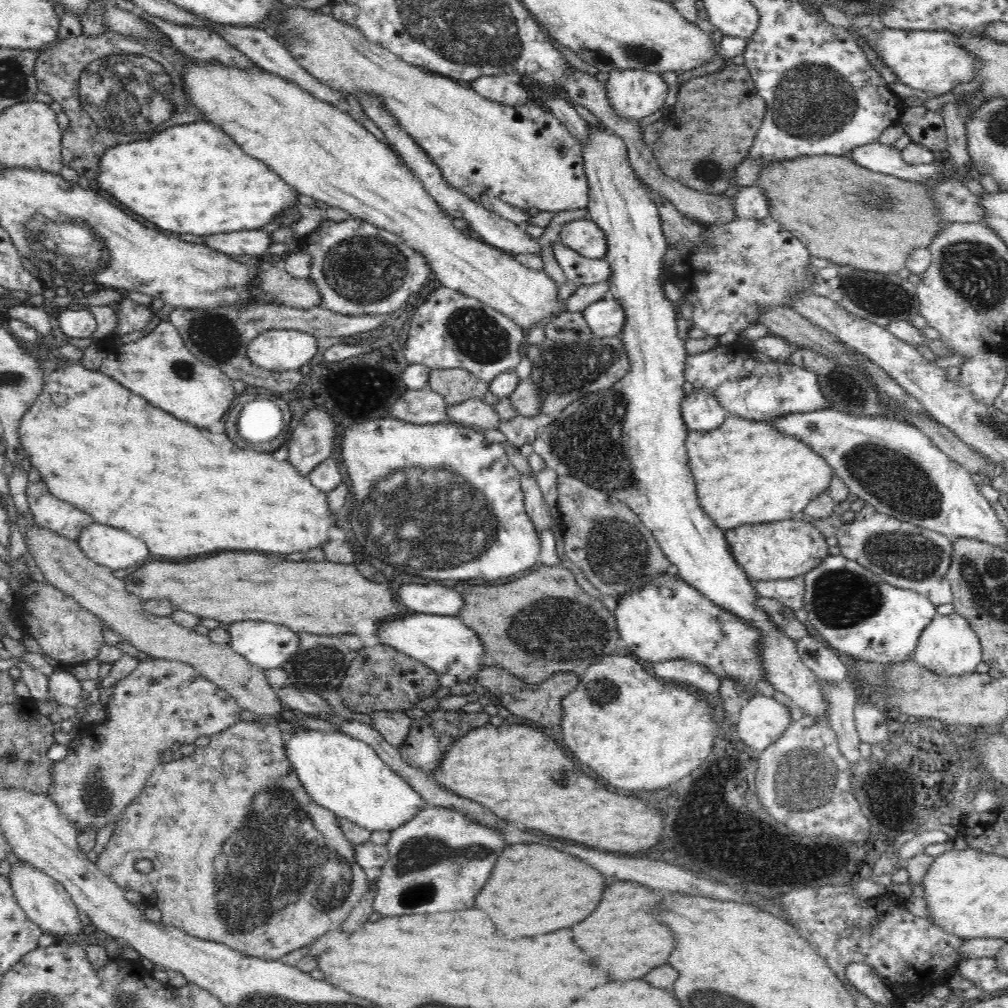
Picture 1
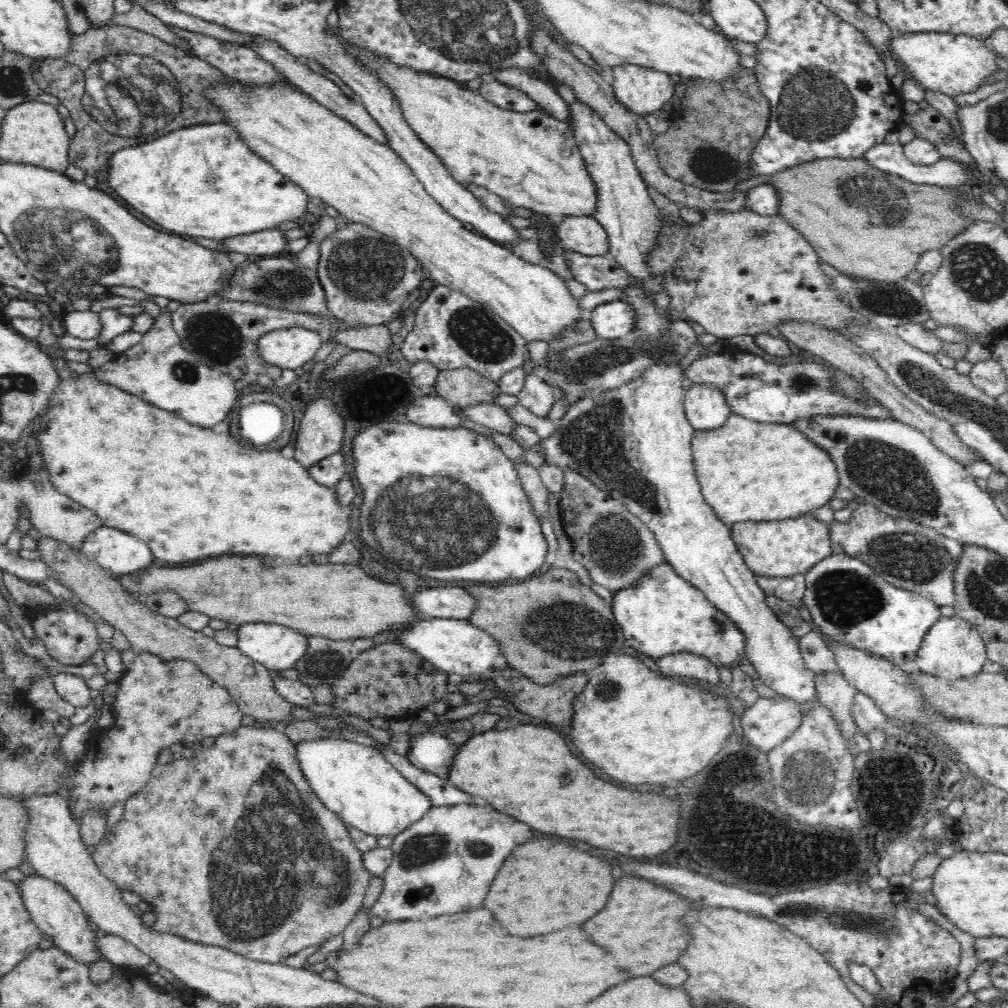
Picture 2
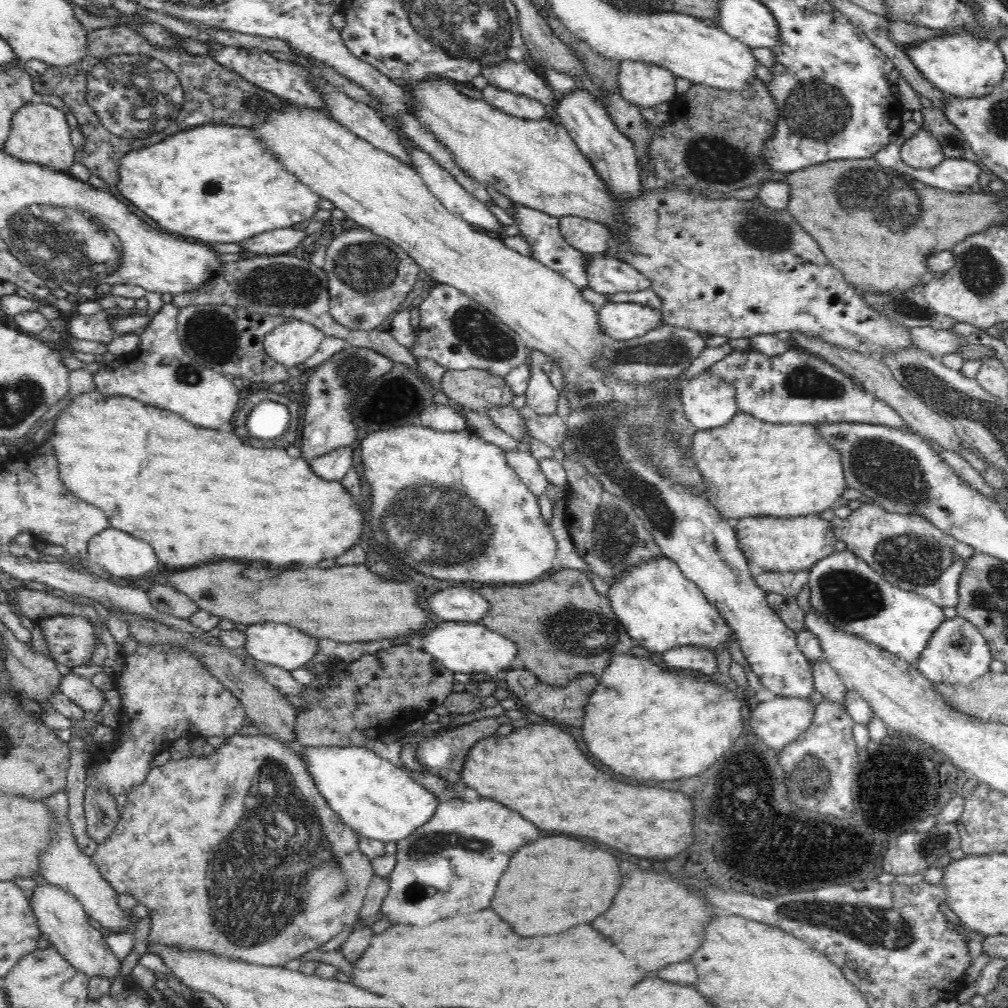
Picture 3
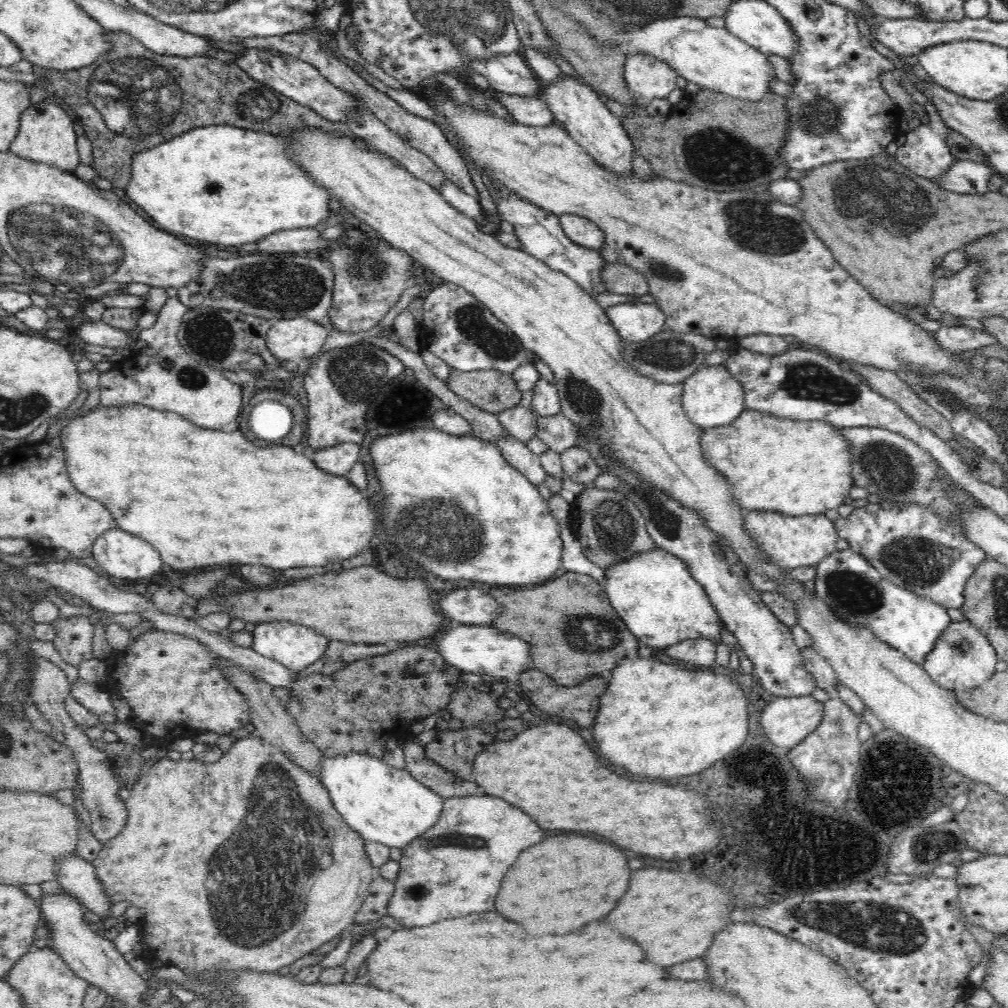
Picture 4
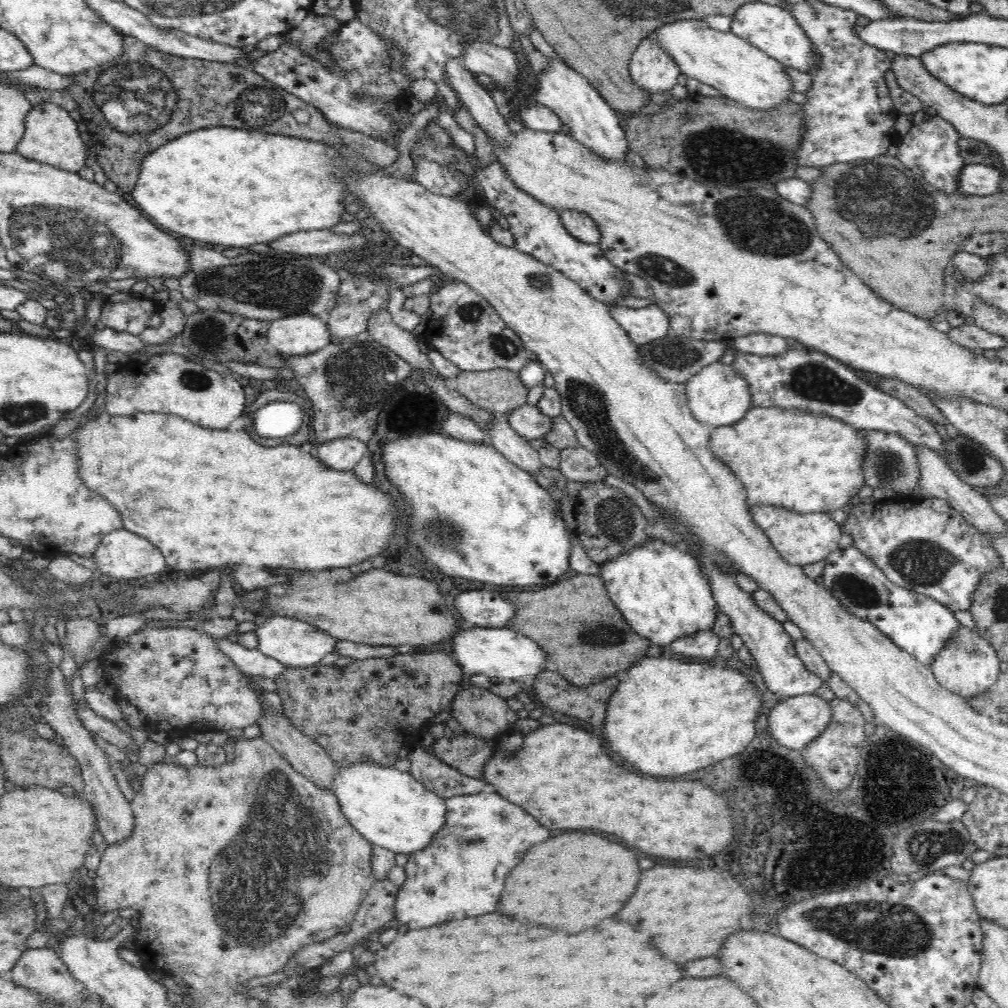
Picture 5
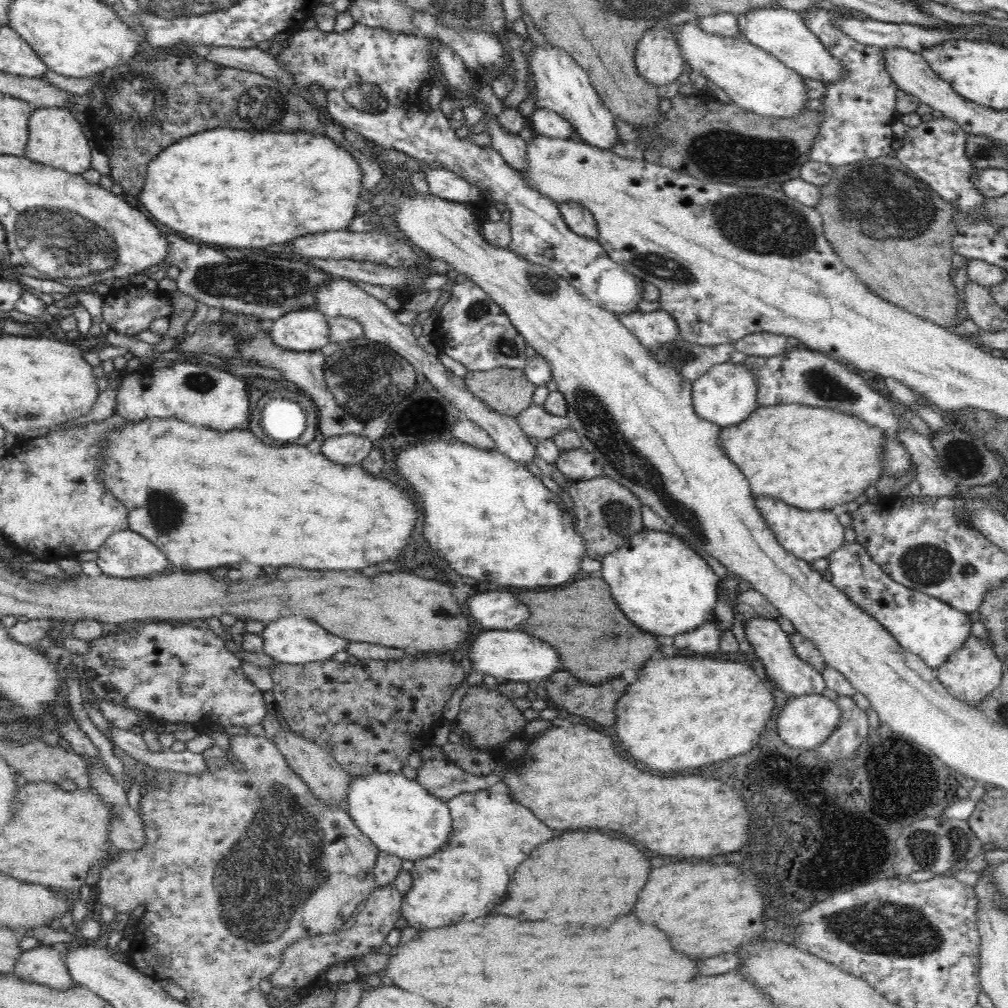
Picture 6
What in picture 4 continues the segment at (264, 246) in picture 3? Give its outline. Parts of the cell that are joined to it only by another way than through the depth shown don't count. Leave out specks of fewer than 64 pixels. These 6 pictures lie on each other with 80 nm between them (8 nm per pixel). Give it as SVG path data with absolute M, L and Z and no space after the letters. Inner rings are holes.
M297 228L294 230L282 230L276 234L270 234L268 238L260 238L260 242L256 242L258 252L260 253L275 253L289 252L298 253L303 251L316 251L324 256L328 252L327 248L329 240L322 240L319 237L319 232L310 228Z

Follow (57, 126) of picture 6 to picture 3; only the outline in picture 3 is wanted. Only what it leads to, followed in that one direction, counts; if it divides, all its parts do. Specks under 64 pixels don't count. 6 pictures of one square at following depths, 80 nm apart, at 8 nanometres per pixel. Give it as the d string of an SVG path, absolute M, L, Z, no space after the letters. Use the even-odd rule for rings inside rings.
M39 100L15 110L8 142L6 142L3 151L26 162L35 162L40 166L49 166L54 170L68 172L75 163L75 148L70 139L70 125L68 125L64 110Z

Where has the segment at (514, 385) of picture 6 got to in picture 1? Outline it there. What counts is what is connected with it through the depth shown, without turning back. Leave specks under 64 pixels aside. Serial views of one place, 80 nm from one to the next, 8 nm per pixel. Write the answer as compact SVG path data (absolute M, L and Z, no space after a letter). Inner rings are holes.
M432 369L428 385L444 397L448 407L468 399L482 399L490 392L490 382L475 378L463 369Z

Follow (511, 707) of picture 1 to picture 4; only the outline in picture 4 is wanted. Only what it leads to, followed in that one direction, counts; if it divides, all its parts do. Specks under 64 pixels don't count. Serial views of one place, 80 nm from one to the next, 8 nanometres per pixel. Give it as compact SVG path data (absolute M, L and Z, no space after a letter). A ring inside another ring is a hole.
M532 668L519 674L518 686L522 696L529 698L531 703L542 712L546 712L550 716L560 716L560 718L573 720L578 726L588 729L594 725L599 698L607 687L607 677L605 675L592 676L577 685L562 686L552 680L546 673Z

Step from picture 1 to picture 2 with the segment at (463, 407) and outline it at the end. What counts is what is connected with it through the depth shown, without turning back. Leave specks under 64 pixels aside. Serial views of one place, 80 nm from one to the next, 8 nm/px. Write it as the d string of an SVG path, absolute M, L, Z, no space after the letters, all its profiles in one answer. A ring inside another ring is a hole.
M493 402L472 404L468 408L461 409L458 416L466 417L473 423L491 428L500 434L510 434L517 425L512 417L508 417L506 409L495 406Z

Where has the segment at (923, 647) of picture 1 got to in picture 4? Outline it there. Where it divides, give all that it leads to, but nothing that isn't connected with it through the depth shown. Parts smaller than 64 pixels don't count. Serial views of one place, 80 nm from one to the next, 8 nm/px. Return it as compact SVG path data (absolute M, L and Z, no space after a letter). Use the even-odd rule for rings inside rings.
M962 620L962 622L950 622L946 626L946 630L942 631L941 636L935 642L934 648L926 655L921 665L930 675L930 678L942 688L950 689L951 691L964 691L966 689L975 689L985 683L996 672L994 666L998 661L996 651L986 638L986 635L978 631L968 620Z

